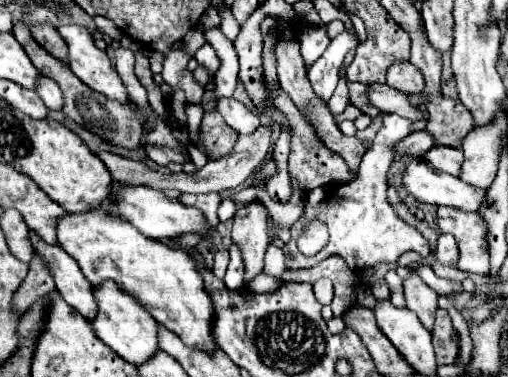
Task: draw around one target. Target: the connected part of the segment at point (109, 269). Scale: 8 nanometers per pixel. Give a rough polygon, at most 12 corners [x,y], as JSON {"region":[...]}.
{"region":[[98,208],[58,222],[92,286],[216,352],[194,258]]}

